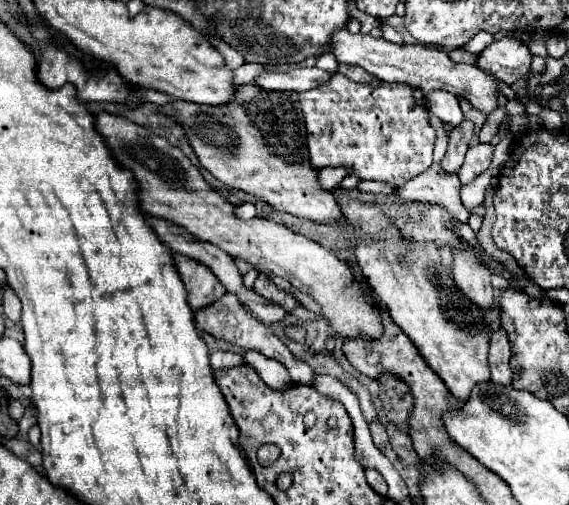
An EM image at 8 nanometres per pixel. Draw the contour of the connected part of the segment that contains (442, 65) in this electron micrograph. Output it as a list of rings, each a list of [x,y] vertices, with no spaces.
[[[336,29],[332,33],[330,43],[326,45],[326,53],[332,53],[336,61],[342,65],[360,65],[366,69],[370,75],[380,77],[382,81],[390,83],[406,83],[412,87],[420,87],[424,93],[430,89],[446,89],[454,95],[462,95],[472,103],[472,107],[492,113],[498,103],[496,103],[496,93],[498,93],[498,79],[484,73],[478,69],[478,65],[464,65],[464,63],[454,63],[444,49],[428,47],[428,45],[398,45],[386,39],[378,39],[372,35],[352,35],[348,29]]]

